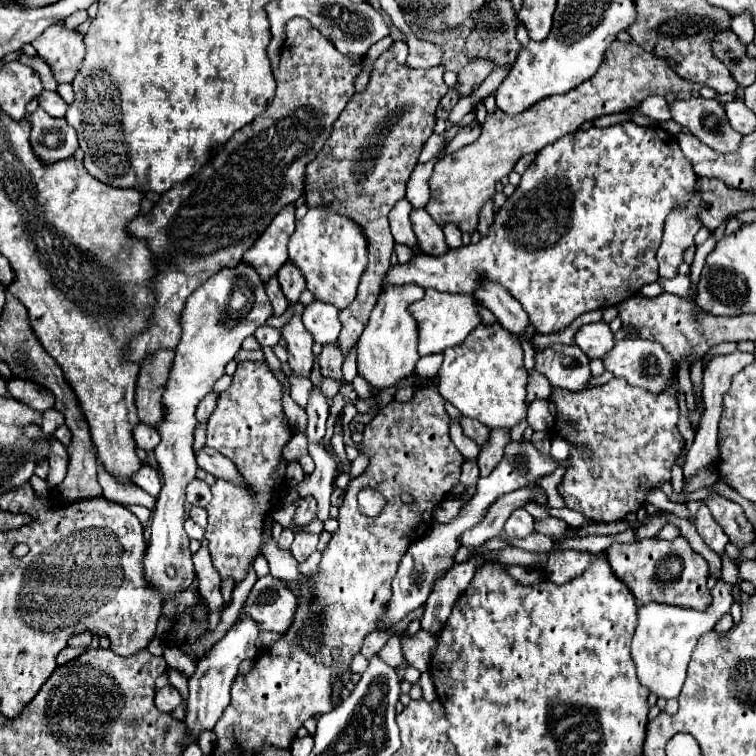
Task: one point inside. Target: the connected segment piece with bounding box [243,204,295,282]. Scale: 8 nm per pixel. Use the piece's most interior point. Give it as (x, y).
(268, 255)

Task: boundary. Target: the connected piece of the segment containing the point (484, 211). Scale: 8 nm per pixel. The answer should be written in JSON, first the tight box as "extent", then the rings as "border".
{"extent":[479,200,495,236],"border":[[[489,200],[483,208],[481,208],[481,214],[479,214],[479,234],[487,236],[487,228],[491,228],[491,222],[495,218],[495,212],[493,212],[493,200]]]}

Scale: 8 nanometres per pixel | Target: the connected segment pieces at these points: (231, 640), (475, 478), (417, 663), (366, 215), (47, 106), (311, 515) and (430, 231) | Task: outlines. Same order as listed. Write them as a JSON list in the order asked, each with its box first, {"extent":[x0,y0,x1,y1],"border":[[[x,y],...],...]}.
[{"extent":[185,614,259,738],"border":[[[239,614],[235,624],[229,628],[229,632],[203,656],[197,660],[197,670],[193,676],[189,676],[189,698],[187,698],[187,716],[185,716],[185,726],[193,732],[197,738],[201,730],[209,730],[217,724],[221,718],[223,710],[229,706],[231,696],[229,688],[231,682],[237,676],[237,666],[245,658],[255,658],[257,654],[257,636],[259,636],[259,626],[253,622],[249,614]]]},{"extent":[461,460,479,488],"border":[[[467,460],[461,468],[461,484],[471,488],[471,486],[477,486],[479,482],[479,468],[477,468],[477,462],[473,460]]]},{"extent":[401,630,437,672],"border":[[[420,630],[411,638],[401,638],[401,646],[407,662],[419,672],[427,672],[427,666],[431,666],[431,650],[435,650],[437,646],[435,636]]]},{"extent":[305,41,447,356],"border":[[[396,41],[379,56],[367,88],[353,94],[341,116],[335,120],[325,146],[327,154],[317,154],[305,174],[307,204],[331,204],[335,212],[341,212],[361,224],[369,238],[369,266],[361,278],[357,298],[349,308],[339,312],[343,330],[337,346],[343,356],[349,356],[349,352],[357,346],[383,288],[387,270],[391,268],[389,258],[395,240],[389,228],[389,210],[397,200],[405,198],[405,184],[417,164],[423,144],[433,134],[435,110],[447,92],[443,82],[445,68],[437,66],[429,70],[413,70],[406,65],[407,51],[406,42]]]},{"extent":[39,90,69,118],"border":[[[43,90],[39,94],[39,106],[53,118],[65,118],[65,112],[69,110],[69,104],[63,102],[63,98],[59,98],[57,92],[51,90]]]},{"extent":[295,496,317,524],"border":[[[305,496],[295,512],[295,524],[307,524],[311,520],[315,520],[315,508],[317,508],[317,500],[313,496]]]},{"extent":[411,208,447,256],"border":[[[415,208],[411,212],[411,222],[413,222],[413,232],[421,244],[423,254],[431,254],[431,256],[439,256],[447,252],[447,244],[445,244],[445,236],[441,226],[427,214],[425,208]]]}]

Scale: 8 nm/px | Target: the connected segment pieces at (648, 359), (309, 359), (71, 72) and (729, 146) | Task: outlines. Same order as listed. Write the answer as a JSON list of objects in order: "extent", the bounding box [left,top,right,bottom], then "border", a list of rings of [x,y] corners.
[{"extent":[603,336,677,394],"border":[[[627,336],[625,340],[615,342],[613,350],[603,358],[603,364],[609,372],[625,378],[631,386],[645,388],[653,394],[661,394],[661,392],[669,390],[671,386],[675,386],[675,382],[677,382],[675,358],[671,358],[671,354],[667,354],[667,350],[663,350],[663,346],[659,346],[659,342],[643,340],[639,336]]]},{"extent":[281,316,313,378],"border":[[[293,316],[291,322],[287,322],[281,328],[281,338],[285,338],[285,342],[287,342],[291,374],[301,376],[301,378],[309,378],[311,368],[313,368],[313,354],[311,354],[313,338],[305,330],[301,318]]]},{"extent":[31,22,85,82],"border":[[[57,22],[31,44],[51,66],[57,82],[71,82],[85,58],[85,46],[81,40],[83,36],[77,30],[67,28],[65,22]]]},{"extent":[669,96,743,152],"border":[[[691,96],[685,100],[675,98],[669,104],[669,110],[677,124],[687,128],[693,136],[717,152],[733,152],[743,138],[731,128],[725,110],[717,100],[707,100],[701,96]]]}]

